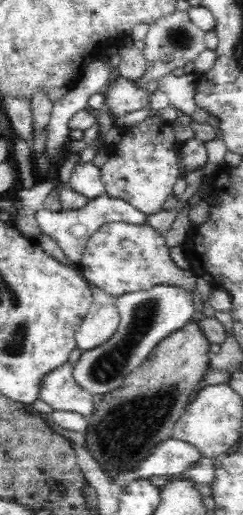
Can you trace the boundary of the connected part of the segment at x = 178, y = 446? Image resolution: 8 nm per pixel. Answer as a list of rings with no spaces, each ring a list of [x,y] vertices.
[[[173,437],[162,441],[135,469],[112,477],[112,483],[123,487],[137,478],[153,475],[175,476],[186,472],[202,458],[201,452],[190,443]]]

